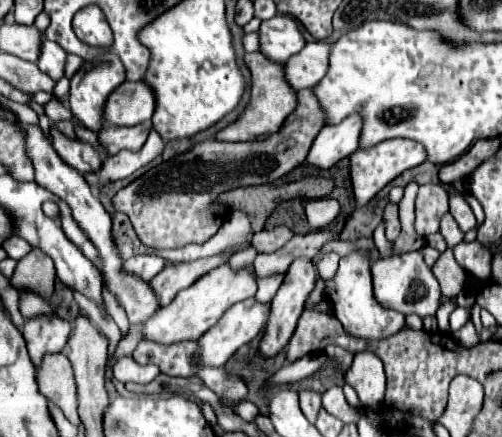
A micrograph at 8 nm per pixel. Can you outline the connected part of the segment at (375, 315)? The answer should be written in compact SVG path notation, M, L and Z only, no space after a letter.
M367 254L343 256L339 262L337 276L333 278L333 296L331 296L331 282L327 282L327 298L329 302L333 302L333 312L343 324L343 330L347 330L347 334L367 338L367 340L389 338L391 334L397 334L399 330L403 330L405 316L395 310L387 310L379 306L379 302L373 296L369 268L371 268L371 258L367 258Z

